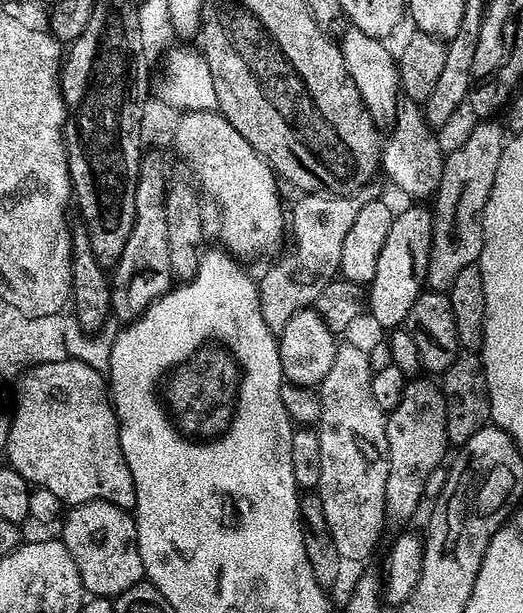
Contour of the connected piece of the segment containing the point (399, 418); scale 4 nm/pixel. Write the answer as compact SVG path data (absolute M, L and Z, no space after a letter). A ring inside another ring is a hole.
M413 376L406 381L403 400L399 400L394 410L388 411L385 419L389 453L385 513L390 519L409 518L416 512L417 505L425 498L427 476L446 461L445 449L451 446L447 436L445 393L432 377L421 377Z

